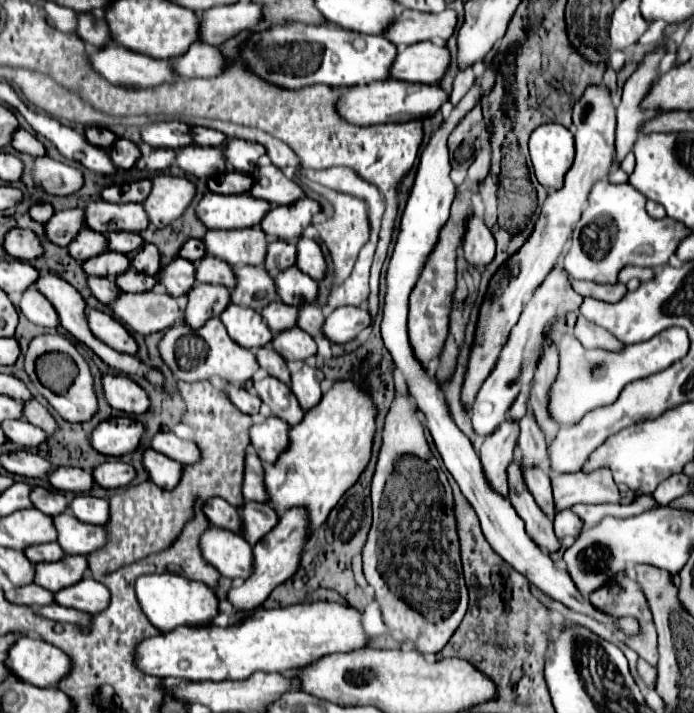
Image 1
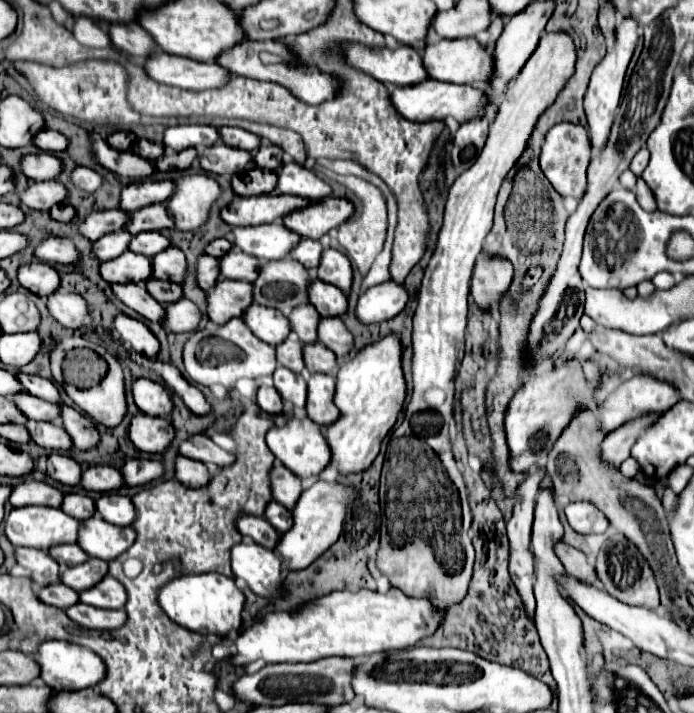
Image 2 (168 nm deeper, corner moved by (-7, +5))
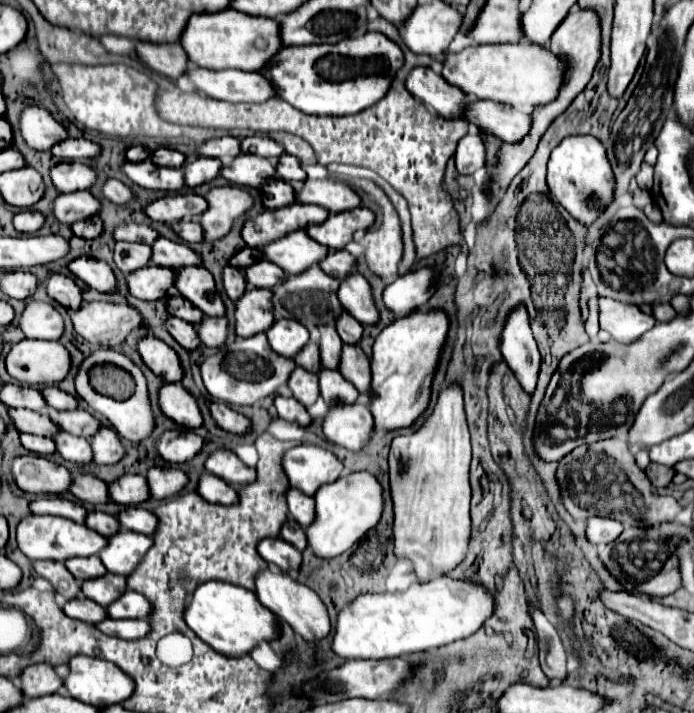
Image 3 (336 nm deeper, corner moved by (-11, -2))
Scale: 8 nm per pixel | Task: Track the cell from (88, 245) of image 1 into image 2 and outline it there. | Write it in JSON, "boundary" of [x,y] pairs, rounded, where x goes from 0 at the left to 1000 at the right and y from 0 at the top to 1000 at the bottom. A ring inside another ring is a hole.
{"boundary":[[[167,323],[167,325],[159,325],[150,334],[138,337],[133,342],[133,353],[141,359],[144,367],[153,367],[153,365],[170,362],[179,351],[184,351],[187,337],[190,337],[190,328],[184,328],[182,323]]]}

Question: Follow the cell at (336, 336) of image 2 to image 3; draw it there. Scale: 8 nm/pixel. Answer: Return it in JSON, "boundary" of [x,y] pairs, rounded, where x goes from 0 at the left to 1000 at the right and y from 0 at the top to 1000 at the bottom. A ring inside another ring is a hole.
{"boundary":[[[496,484],[493,504],[490,504],[490,523],[501,529],[501,534],[519,548],[519,554],[524,554],[527,560],[536,560],[533,506],[527,504],[519,484]]]}

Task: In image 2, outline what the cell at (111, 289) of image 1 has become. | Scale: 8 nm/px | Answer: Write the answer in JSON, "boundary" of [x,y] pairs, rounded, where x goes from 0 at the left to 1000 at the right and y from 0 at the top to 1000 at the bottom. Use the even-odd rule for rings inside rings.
{"boundary":[[[161,398],[161,410],[167,412],[167,418],[173,424],[179,424],[184,432],[196,435],[202,443],[219,449],[219,452],[231,452],[231,424],[225,424],[210,407],[207,398]]]}

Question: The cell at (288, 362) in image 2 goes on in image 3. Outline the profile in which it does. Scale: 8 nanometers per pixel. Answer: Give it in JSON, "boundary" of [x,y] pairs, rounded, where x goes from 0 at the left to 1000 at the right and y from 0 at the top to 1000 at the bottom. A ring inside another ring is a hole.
{"boundary":[[[447,478],[447,481],[432,492],[432,498],[427,498],[424,506],[427,506],[432,515],[441,515],[441,518],[450,520],[450,523],[461,523],[464,509],[461,509],[461,487],[458,487],[458,481]]]}

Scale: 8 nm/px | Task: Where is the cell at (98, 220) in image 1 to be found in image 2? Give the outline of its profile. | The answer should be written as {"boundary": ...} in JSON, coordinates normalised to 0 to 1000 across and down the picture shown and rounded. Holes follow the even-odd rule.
{"boundary":[[[216,286],[202,295],[187,297],[187,309],[182,311],[182,323],[193,331],[213,323],[236,323],[248,320],[248,309],[242,306],[236,286]]]}

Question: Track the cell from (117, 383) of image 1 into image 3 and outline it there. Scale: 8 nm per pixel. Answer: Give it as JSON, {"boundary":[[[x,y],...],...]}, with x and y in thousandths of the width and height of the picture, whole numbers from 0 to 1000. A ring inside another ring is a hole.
{"boundary":[[[239,537],[231,546],[231,571],[251,593],[262,599],[282,602],[291,596],[291,579],[282,557],[259,537]]]}

